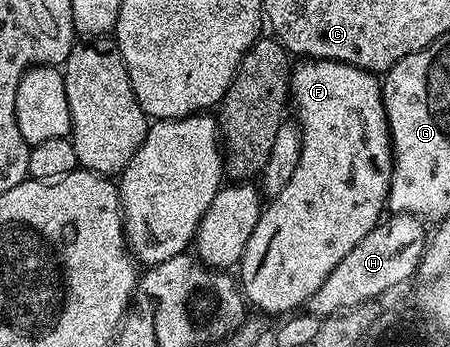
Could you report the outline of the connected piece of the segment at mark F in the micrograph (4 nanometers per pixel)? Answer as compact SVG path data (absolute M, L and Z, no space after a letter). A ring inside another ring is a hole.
M302 59L293 66L290 75L290 91L292 113L298 116L296 124L302 130L300 159L296 163L296 171L292 174L292 179L288 179L288 187L284 187L280 195L273 197L258 216L258 222L248 239L246 250L242 252L240 262L240 270L242 269L240 288L243 297L253 308L255 305L262 313L282 313L281 315L290 315L301 310L309 302L310 297L316 295L316 291L320 291L320 283L324 283L324 279L328 279L328 275L336 271L336 263L340 263L340 259L344 259L344 255L348 255L348 251L352 251L352 247L356 247L356 243L360 243L360 239L364 239L364 235L368 235L368 231L375 229L383 220L384 210L387 208L386 197L390 193L390 180L394 170L394 144L390 141L390 128L384 111L382 81L370 70L339 61Z

